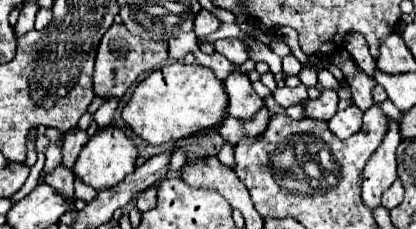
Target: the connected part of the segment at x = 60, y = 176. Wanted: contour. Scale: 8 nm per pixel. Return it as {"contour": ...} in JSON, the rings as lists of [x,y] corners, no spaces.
{"contour":[[[58,165],[50,175],[44,177],[46,185],[52,185],[58,193],[64,193],[64,197],[68,197],[68,207],[70,211],[78,211],[76,209],[76,197],[74,197],[74,173],[70,169],[66,169],[64,165]]]}

